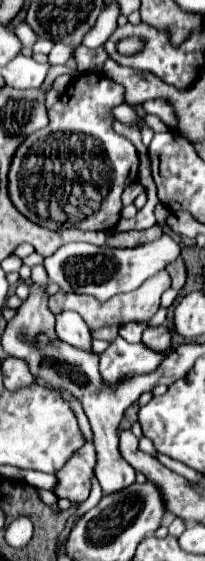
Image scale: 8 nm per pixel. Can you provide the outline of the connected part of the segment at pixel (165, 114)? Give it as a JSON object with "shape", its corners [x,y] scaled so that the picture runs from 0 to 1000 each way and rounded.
{"shape":[[[751,176],[751,180],[712,180],[712,184],[693,184],[693,187],[702,187],[702,198],[712,198],[712,201],[751,201],[751,205],[771,205],[790,216],[810,216],[810,223],[829,226],[829,234],[859,234],[859,230],[868,230],[859,205],[849,205],[849,198],[839,198],[839,191],[829,191],[820,180],[800,180],[800,176]]]}

